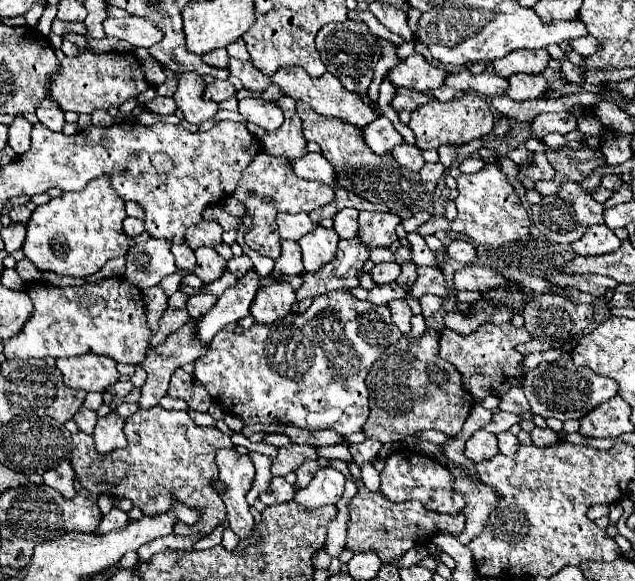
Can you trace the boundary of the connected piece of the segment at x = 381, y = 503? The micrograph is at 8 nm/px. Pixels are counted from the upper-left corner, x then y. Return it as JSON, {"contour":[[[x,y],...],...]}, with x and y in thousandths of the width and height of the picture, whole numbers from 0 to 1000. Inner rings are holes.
{"contour":[[[575,836],[550,864],[550,898],[546,898],[546,936],[543,943],[556,954],[591,950],[603,971],[613,971],[631,960],[650,940],[672,940],[688,919],[713,919],[723,923],[726,909],[732,909],[732,885],[723,881],[717,888],[676,881],[657,861],[631,864],[641,867],[641,878],[625,871],[625,864],[609,861],[600,847],[584,847]]]}

